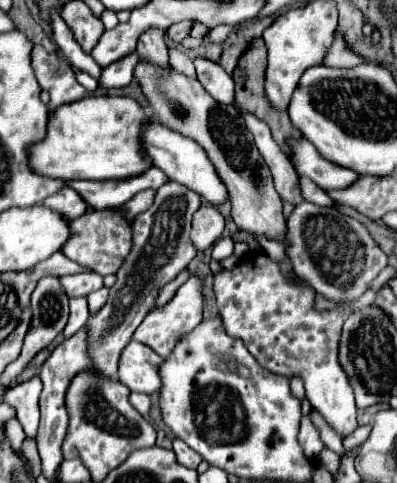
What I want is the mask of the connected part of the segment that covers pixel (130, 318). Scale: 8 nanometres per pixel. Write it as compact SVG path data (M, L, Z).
M167 181L157 189L153 205L137 215L137 221L133 221L133 249L117 273L117 283L109 289L107 305L87 321L91 329L89 353L93 357L93 367L97 367L103 375L117 377L119 355L131 341L145 315L151 311L157 291L175 279L177 273L185 269L197 255L197 249L191 241L191 217L199 207L201 195L189 191L181 183Z

